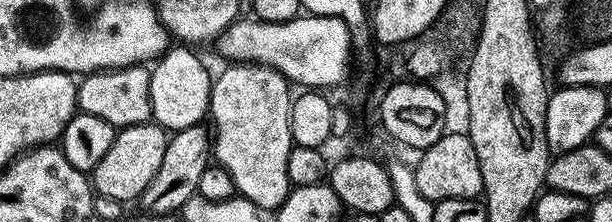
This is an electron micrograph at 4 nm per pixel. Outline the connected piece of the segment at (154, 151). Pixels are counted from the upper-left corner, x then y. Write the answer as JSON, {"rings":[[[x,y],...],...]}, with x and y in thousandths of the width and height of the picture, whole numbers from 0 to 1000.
{"rings":[[[252,545],[199,572],[185,631],[185,667],[178,667],[165,739],[158,739],[158,757],[147,770],[145,815],[154,869],[183,887],[203,919],[212,919],[219,892],[221,905],[232,896],[237,847],[242,847],[250,793],[257,793],[257,757],[263,757],[275,617],[275,590]]]}

